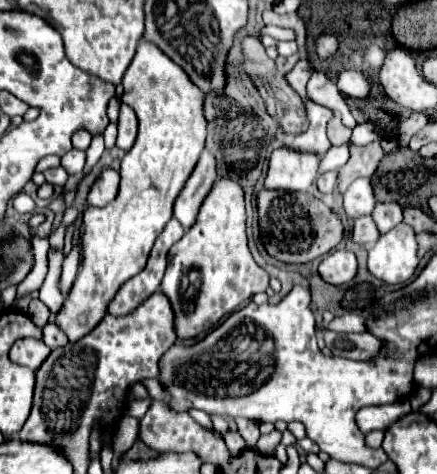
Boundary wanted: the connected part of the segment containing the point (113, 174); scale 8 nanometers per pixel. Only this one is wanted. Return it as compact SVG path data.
M106 166L102 172L100 172L100 176L98 176L98 180L92 184L92 188L90 188L90 192L88 192L88 202L86 204L90 204L90 206L98 206L98 208L102 208L102 206L106 206L108 202L112 202L114 198L116 198L116 192L118 192L118 172L116 170L112 170L110 166Z

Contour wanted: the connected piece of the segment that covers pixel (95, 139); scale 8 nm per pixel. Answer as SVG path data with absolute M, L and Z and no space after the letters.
M103 134L92 136L92 144L90 144L90 148L86 150L88 160L86 160L86 168L84 168L84 172L90 172L90 170L92 170L92 166L98 162L98 158L102 156L102 152L104 152Z

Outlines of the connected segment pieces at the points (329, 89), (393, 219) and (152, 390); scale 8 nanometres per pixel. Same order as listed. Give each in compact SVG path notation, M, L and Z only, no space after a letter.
M314 72L312 74L312 78L308 80L308 86L306 86L306 96L308 96L308 100L312 100L312 102L340 114L343 123L349 128L354 129L358 125L352 114L350 114L338 86L332 80L328 80L328 76L324 72Z
M388 202L388 204L376 204L374 212L372 212L374 224L378 228L378 232L388 232L390 228L394 228L396 224L402 222L402 206L396 202Z
M149 378L141 381L146 387L149 396L155 400L166 401L167 393L157 378Z

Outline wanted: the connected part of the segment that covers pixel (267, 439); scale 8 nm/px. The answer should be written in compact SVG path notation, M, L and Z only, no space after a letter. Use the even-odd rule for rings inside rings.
M274 429L267 435L261 435L256 443L255 449L262 453L274 453L275 448L279 445L282 438L282 433Z

